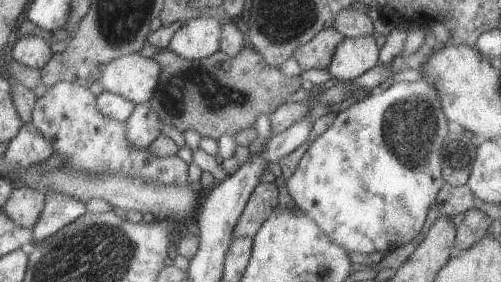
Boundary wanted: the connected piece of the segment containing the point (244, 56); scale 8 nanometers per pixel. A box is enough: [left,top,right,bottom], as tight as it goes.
[148,47,301,139]

